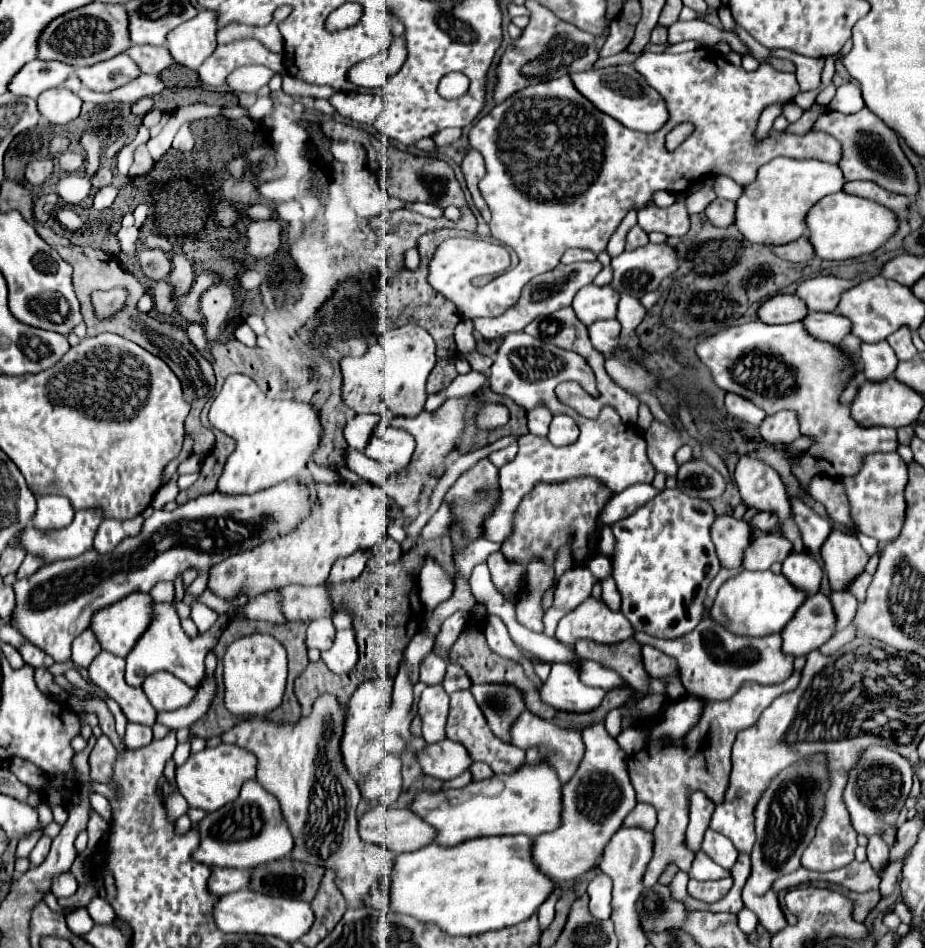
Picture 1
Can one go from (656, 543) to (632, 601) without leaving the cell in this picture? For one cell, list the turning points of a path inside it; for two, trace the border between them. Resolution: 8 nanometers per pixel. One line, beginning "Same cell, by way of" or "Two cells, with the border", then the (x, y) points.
Same cell, by way of (651, 582)

